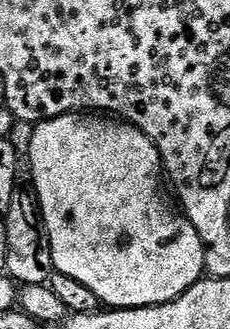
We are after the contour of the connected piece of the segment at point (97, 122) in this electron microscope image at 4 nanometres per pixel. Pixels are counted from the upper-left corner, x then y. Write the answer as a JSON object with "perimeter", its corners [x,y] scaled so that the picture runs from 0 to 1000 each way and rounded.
{"perimeter":[[[443,343],[265,350],[152,383],[122,486],[130,486],[130,520],[148,529],[139,578],[161,593],[165,617],[183,629],[183,669],[217,723],[235,821],[278,830],[296,842],[330,842],[365,866],[383,866],[383,878],[400,878],[400,891],[417,891],[430,924],[478,939],[543,939],[557,933],[674,933],[700,921],[748,921],[783,906],[822,872],[852,866],[861,851],[883,845],[896,821],[896,748],[870,733],[870,708],[852,708],[852,684],[835,684],[835,672],[809,657],[804,641],[730,590],[704,517],[704,471],[678,453],[670,432],[604,386],[574,374],[517,368],[496,356],[465,356]]]}

